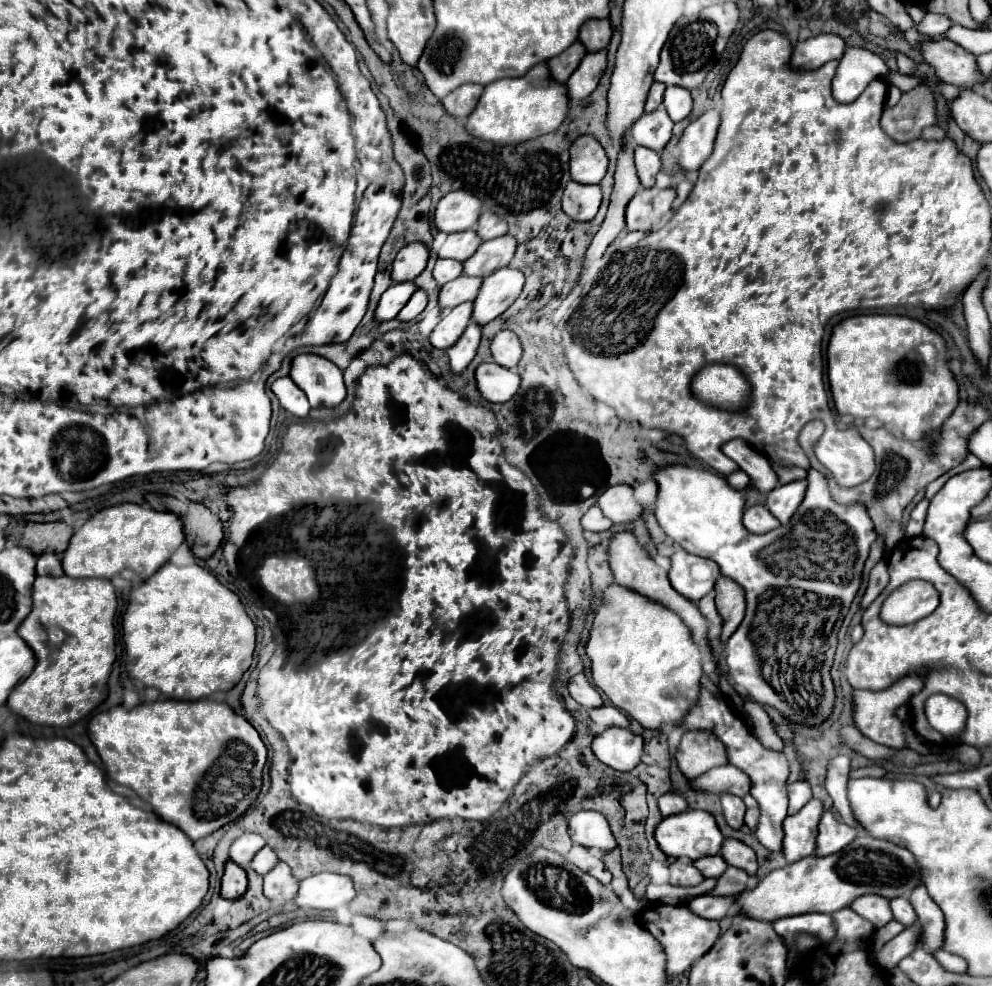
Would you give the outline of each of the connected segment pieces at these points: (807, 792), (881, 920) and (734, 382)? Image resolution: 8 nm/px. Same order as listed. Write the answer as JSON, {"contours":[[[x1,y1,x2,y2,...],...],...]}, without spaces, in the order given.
{"contours":[[[796,780,796,782,788,784,788,798,790,798,788,814,796,814,812,798,810,784,806,780]],[[874,894,856,898,850,908,854,908,854,912,862,914,862,918,870,918,870,922,874,922,878,928,886,926,894,918,892,910,890,910,890,900,882,898,882,896,874,896]],[[710,364,694,376,692,392,696,398,714,404,718,408,740,410,746,406,750,386,738,372,728,364]]]}

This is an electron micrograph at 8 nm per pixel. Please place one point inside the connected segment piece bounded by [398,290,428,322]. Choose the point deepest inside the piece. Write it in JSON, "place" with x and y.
{"place":[417,303]}

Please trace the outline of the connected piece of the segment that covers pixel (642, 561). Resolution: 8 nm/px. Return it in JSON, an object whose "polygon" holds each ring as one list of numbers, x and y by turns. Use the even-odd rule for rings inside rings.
{"polygon":[[620,532,620,534,616,534,616,536,612,538,612,542,610,542,608,552,610,552,610,568,614,570,614,578,616,578,616,582,618,582,620,586,624,586,624,588,628,588,628,590,634,590,634,592,638,592,638,594,642,594,642,596,646,596,646,598,650,598,650,600,660,602,662,606,666,606,668,610,676,612,676,614,686,622,686,626,692,630,694,642,698,644,700,652,702,652,704,658,706,658,706,660,704,660,704,672,710,676,710,680,718,687,718,677,714,676,716,664,714,664,714,654,712,654,712,644,710,644,710,624,708,624,708,620,700,614,698,606,696,606,692,600,684,598,682,594,678,594,678,592,672,588,672,584,670,584,670,580,668,580,668,574,646,554,646,550,642,550,642,548,636,544,636,538,634,538,630,532]]}

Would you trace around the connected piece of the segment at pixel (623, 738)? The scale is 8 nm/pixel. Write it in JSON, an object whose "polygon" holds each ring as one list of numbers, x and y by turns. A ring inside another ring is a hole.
{"polygon":[[608,728,594,738,592,750,606,766,618,772,632,772,642,764,644,738,626,728]]}

